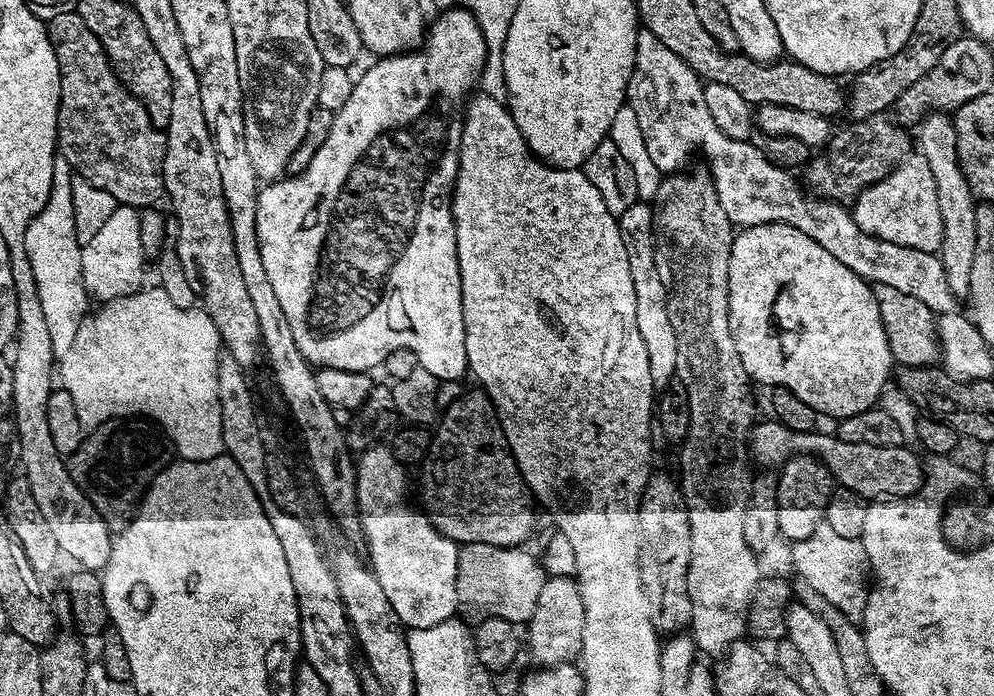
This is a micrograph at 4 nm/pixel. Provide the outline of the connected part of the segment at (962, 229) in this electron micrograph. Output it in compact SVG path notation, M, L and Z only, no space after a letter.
M930 112L920 121L915 132L915 143L916 140L920 143L919 155L926 158L926 166L930 166L930 174L934 174L934 190L938 190L938 211L942 213L942 242L938 255L945 268L946 282L949 283L950 290L955 297L964 298L970 290L974 242L978 242L976 232L978 201L972 195L966 178L962 174L962 166L958 162L952 116L943 112Z

